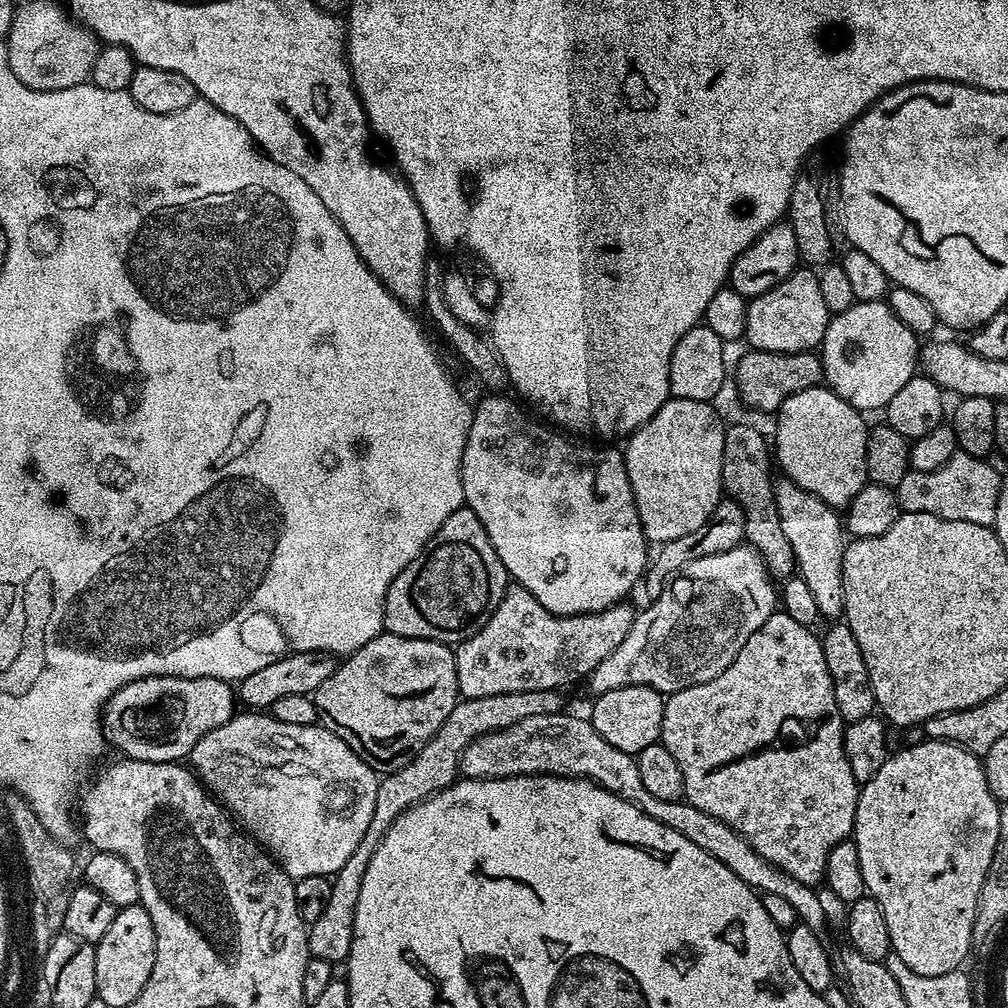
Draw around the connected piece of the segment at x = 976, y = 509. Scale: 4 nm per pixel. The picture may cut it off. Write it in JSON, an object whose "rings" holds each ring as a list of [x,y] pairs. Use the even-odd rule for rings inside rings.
{"rings":[[[957,451],[937,471],[913,473],[902,478],[896,489],[901,509],[910,513],[928,513],[948,521],[973,522],[991,527],[996,520],[1002,476],[981,457]]]}

